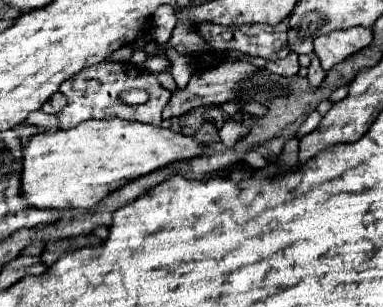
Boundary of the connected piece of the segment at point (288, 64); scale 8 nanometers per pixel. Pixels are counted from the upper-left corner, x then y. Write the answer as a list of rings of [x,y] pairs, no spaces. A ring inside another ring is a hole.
[[[291,52],[289,56],[277,60],[277,62],[267,62],[263,66],[267,72],[273,72],[273,74],[279,74],[279,76],[293,76],[299,72],[299,62],[297,62],[297,54]]]

